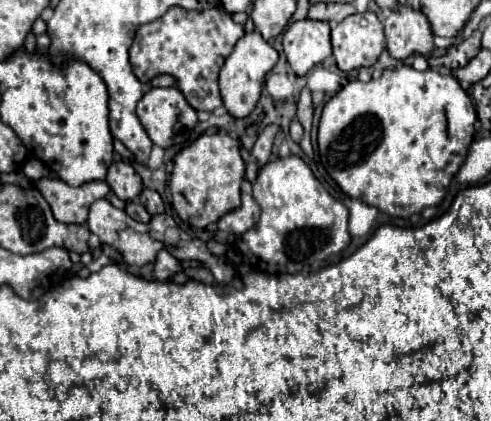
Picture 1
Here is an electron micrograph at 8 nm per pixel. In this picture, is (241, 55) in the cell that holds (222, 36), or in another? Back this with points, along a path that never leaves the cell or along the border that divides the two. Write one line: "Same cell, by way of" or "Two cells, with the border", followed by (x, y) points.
Two cells, with the border (223, 105), (219, 87), (219, 73), (226, 58), (234, 50), (236, 42), (242, 36), (245, 36), (247, 30)

